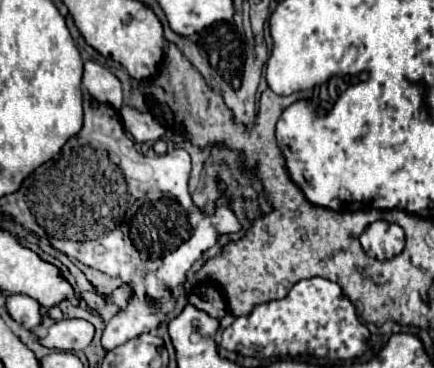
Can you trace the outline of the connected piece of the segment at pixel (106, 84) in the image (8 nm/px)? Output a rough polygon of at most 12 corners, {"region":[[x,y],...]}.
{"region":[[94,61],[84,63],[82,85],[114,109],[122,107],[120,81]]}

